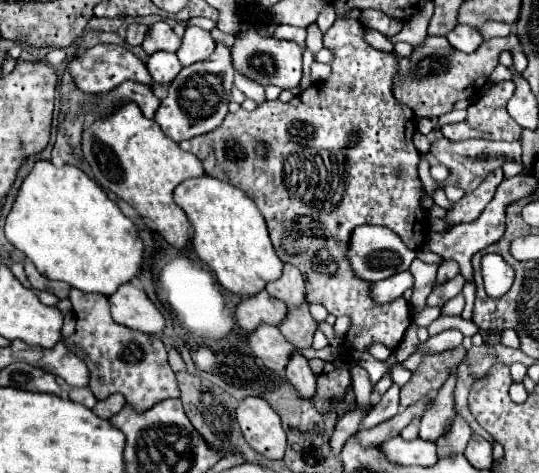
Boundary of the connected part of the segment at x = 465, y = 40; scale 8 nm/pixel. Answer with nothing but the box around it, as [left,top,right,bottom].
[447,24,483,52]

